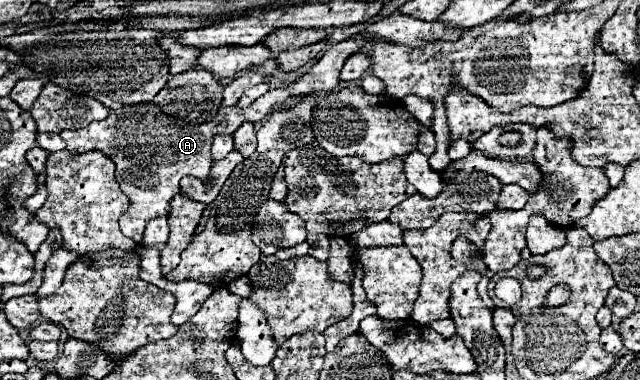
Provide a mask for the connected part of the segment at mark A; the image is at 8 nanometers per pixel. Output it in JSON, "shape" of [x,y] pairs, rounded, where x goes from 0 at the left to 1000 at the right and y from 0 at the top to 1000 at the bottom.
{"shape":[[[563,87],[553,92],[534,113],[519,118],[503,155],[463,218],[444,229],[444,234],[428,234],[419,239],[416,250],[403,255],[394,276],[388,282],[347,282],[341,287],[338,308],[322,318],[322,324],[294,324],[294,318],[278,318],[275,308],[266,308],[247,287],[244,271],[219,271],[209,282],[188,282],[181,292],[172,292],[172,303],[159,318],[147,318],[131,339],[119,345],[97,345],[94,361],[103,371],[103,392],[109,403],[134,403],[134,397],[159,397],[181,429],[181,476],[191,492],[191,503],[203,524],[203,550],[191,561],[188,571],[188,603],[197,624],[209,629],[213,639],[222,639],[222,613],[225,597],[234,576],[263,566],[266,561],[266,529],[269,518],[281,503],[281,471],[291,461],[313,466],[316,476],[325,476],[328,445],[331,445],[331,408],[328,408],[328,382],[331,361],[341,350],[366,350],[381,318],[400,324],[419,313],[425,287],[438,287],[456,276],[481,250],[481,245],[513,245],[531,218],[531,182],[538,161],[563,134],[575,108],[581,108],[578,87]]]}

